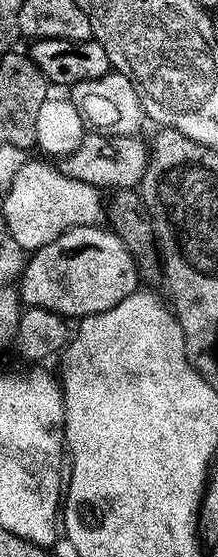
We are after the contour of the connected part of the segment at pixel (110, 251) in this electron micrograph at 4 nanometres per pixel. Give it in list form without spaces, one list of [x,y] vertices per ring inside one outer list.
[[[102,224],[72,228],[27,258],[30,259],[22,270],[21,301],[27,307],[46,307],[67,320],[81,320],[108,312],[108,308],[116,308],[120,300],[140,286],[139,259],[134,257],[121,235]]]

